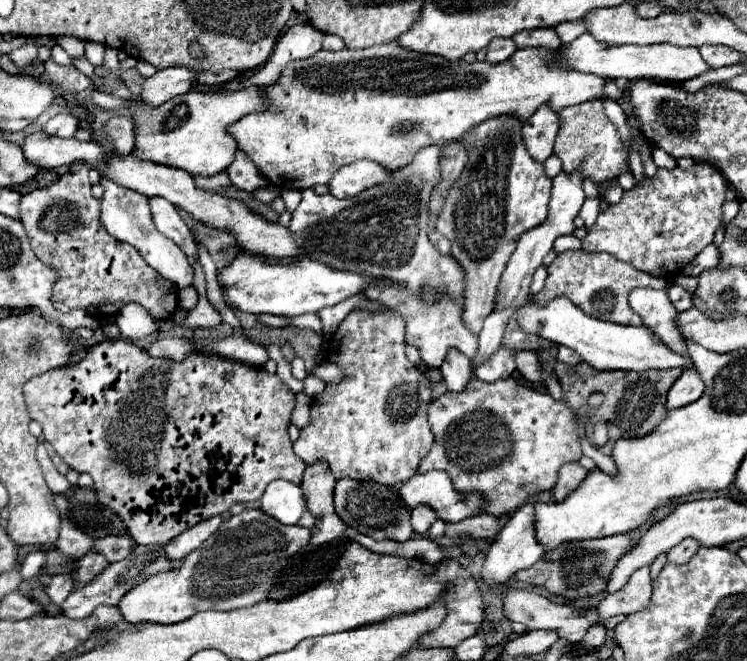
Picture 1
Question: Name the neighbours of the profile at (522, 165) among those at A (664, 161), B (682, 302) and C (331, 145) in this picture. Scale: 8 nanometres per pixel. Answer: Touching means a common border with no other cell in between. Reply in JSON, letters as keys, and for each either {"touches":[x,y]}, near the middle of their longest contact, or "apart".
{"A":"apart","B":"apart","C":{"touches":[490,119]}}

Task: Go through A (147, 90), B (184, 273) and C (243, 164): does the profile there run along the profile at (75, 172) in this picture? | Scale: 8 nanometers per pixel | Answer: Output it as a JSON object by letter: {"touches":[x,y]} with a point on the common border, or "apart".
{"A":"apart","B":{"touches":[126,242]},"C":"apart"}

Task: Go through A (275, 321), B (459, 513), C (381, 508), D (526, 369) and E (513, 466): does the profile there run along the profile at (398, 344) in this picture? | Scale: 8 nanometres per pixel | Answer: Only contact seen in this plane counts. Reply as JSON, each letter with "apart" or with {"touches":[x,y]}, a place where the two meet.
{"A":"apart","B":{"touches":[407,480]},"C":{"touches":[367,479]},"D":"apart","E":{"touches":[432,434]}}

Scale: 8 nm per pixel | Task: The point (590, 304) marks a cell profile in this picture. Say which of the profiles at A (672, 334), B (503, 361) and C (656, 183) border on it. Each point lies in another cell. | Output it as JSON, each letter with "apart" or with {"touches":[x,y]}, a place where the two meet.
{"A":{"touches":[630,305]},"B":"apart","C":{"touches":[625,261]}}

